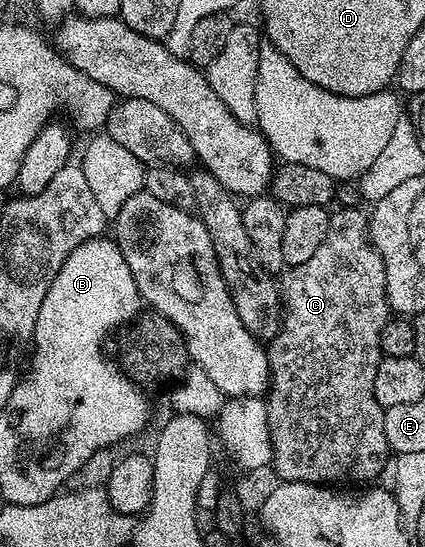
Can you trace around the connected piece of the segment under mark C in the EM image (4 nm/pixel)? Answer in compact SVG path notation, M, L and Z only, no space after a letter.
M339 210L331 214L329 232L325 232L325 240L317 247L317 252L309 256L305 264L290 267L281 278L281 302L285 313L281 318L281 333L270 343L269 357L271 359L271 385L268 389L267 423L270 426L272 469L276 470L280 481L322 484L347 484L343 482L374 481L391 456L388 440L385 437L385 409L375 398L374 386L377 368L381 361L381 332L392 317L393 311L387 303L387 285L385 284L385 264L371 242L369 233L369 218L359 210Z

